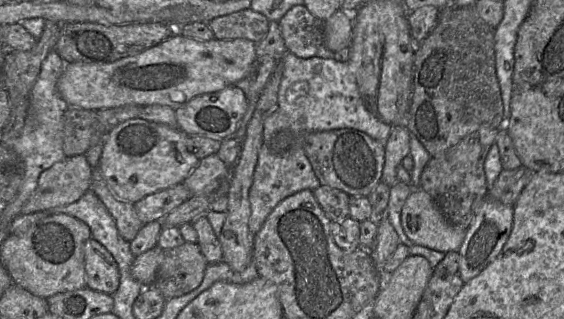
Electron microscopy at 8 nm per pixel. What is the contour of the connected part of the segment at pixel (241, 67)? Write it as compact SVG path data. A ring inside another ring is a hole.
M174 32L156 46L113 62L65 64L57 81L57 90L69 106L84 110L97 111L125 105L142 107L157 104L170 106L175 110L198 95L220 91L248 77L256 61L256 47L256 43L247 39L218 40L213 38L200 41Z

